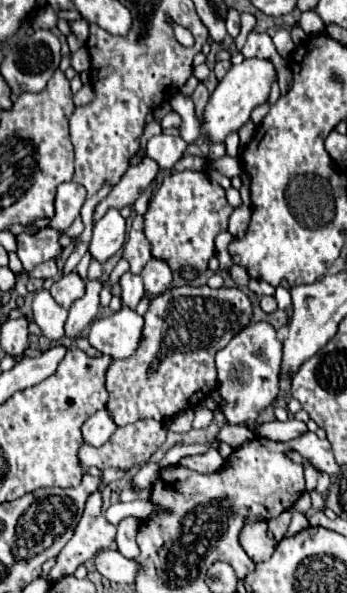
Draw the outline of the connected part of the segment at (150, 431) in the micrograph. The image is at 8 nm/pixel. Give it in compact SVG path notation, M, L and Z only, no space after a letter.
M142 419L136 423L130 423L126 427L118 427L110 441L98 449L90 447L90 445L82 445L82 449L78 451L78 459L82 469L86 471L86 467L98 467L98 469L106 469L106 467L120 467L124 471L128 471L130 467L138 465L138 463L146 463L150 459L150 455L166 441L166 427L154 419Z

